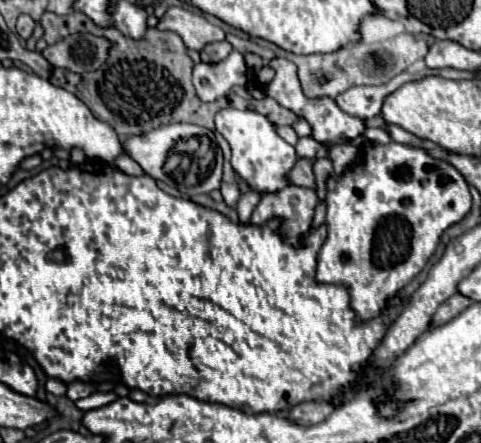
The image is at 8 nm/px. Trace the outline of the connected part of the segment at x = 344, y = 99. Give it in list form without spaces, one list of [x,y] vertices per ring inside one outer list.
[[[402,74],[402,76],[398,76],[396,80],[388,82],[386,86],[354,86],[354,88],[346,90],[344,94],[340,94],[340,96],[336,98],[336,104],[338,104],[346,114],[350,114],[350,116],[356,116],[356,118],[362,118],[362,120],[374,118],[374,116],[378,116],[380,110],[382,110],[382,100],[384,100],[384,96],[386,96],[388,92],[396,90],[402,80],[406,82],[406,78],[410,80],[412,76],[410,76],[410,74]]]

